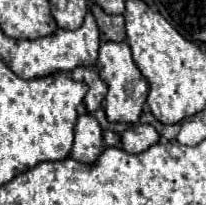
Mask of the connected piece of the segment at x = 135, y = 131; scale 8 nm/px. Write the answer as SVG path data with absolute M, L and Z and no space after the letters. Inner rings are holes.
M133 125L121 133L121 143L127 153L143 153L151 145L159 143L161 135L153 125Z

